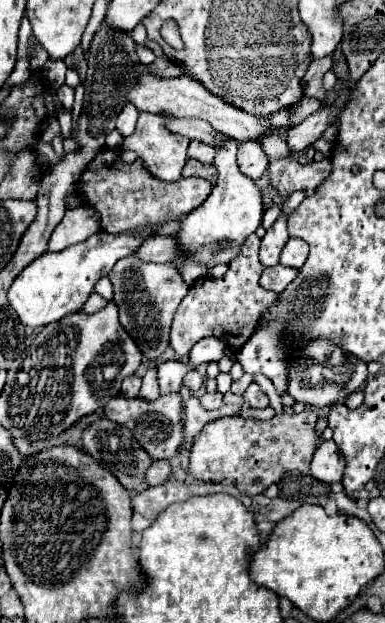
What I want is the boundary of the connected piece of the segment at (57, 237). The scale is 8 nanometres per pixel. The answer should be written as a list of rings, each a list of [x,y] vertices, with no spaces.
[[[89,206],[69,208],[65,212],[63,220],[57,224],[57,228],[51,232],[51,238],[47,242],[47,250],[59,252],[67,246],[87,240],[97,230],[101,230],[99,214],[93,208],[89,208]]]

